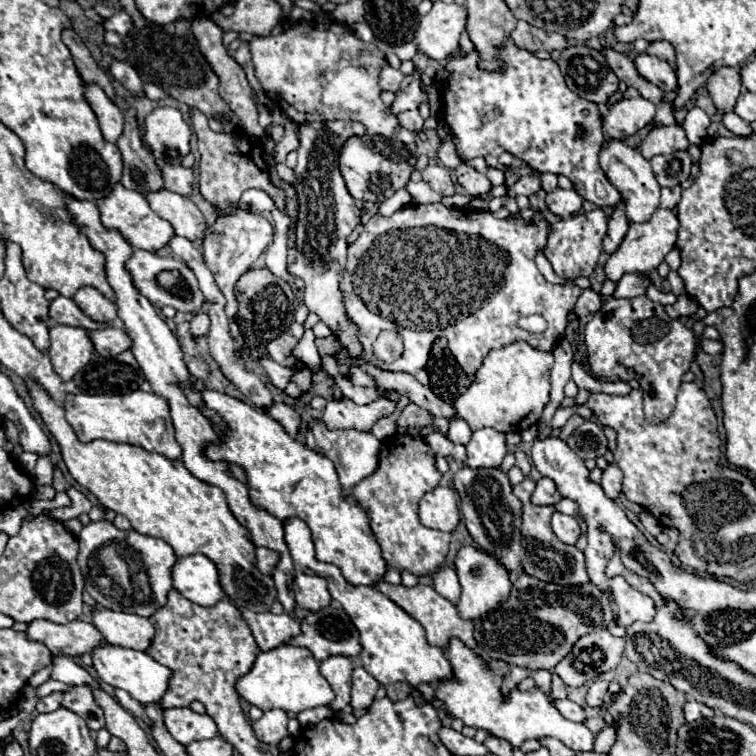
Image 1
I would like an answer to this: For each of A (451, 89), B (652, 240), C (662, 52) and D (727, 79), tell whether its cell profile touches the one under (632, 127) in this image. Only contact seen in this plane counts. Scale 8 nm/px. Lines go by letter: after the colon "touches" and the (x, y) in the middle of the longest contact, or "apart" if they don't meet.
A: touches (603, 128)
B: apart
C: apart
D: apart

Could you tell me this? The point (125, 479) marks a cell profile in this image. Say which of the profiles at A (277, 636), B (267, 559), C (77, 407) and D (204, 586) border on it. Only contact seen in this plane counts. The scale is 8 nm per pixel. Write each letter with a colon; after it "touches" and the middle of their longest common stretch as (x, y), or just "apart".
A: touches (254, 611)
B: touches (257, 565)
C: touches (111, 441)
D: touches (214, 565)

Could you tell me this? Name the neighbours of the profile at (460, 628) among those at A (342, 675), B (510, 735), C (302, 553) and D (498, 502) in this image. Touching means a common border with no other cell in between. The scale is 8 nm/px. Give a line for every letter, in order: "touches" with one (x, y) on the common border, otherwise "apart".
A: apart
B: touches (464, 645)
C: touches (410, 617)
D: apart

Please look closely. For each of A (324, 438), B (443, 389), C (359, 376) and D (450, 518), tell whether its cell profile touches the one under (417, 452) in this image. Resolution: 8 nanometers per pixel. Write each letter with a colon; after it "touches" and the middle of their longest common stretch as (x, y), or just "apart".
A: touches (371, 473)
B: apart
C: apart
D: touches (418, 514)

